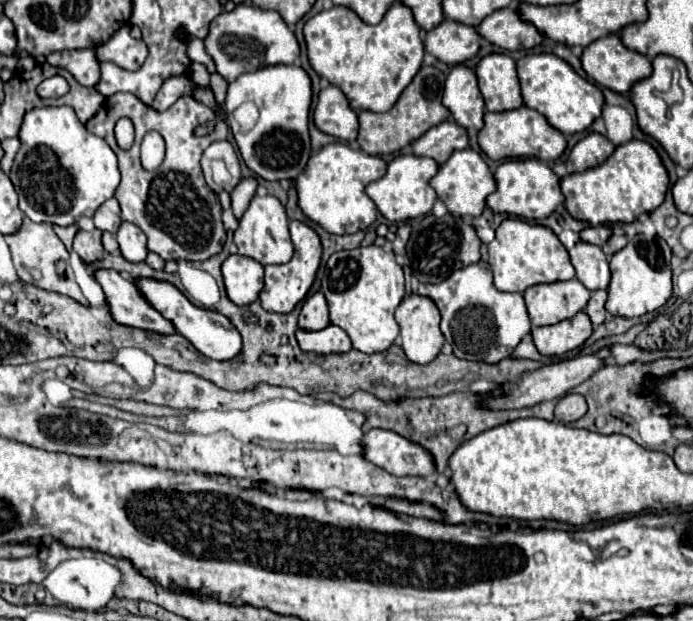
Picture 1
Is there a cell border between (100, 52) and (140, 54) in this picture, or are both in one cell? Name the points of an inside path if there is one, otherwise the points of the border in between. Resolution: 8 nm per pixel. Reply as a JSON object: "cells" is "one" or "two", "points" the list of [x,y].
{"cells":"one","points":[[124,60],[130,54]]}

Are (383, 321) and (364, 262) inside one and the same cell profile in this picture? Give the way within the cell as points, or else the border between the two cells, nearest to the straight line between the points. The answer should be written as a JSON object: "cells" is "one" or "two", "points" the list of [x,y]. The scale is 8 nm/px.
{"cells":"one","points":[[379,312],[381,283]]}

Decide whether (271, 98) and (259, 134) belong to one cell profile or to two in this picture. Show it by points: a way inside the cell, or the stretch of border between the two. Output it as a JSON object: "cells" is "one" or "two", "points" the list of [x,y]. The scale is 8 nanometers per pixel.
{"cells":"one","points":[[271,117]]}

